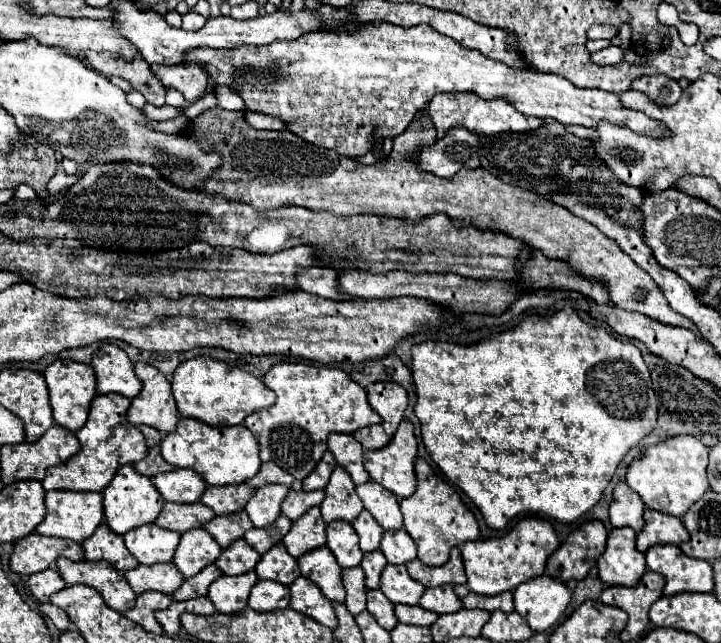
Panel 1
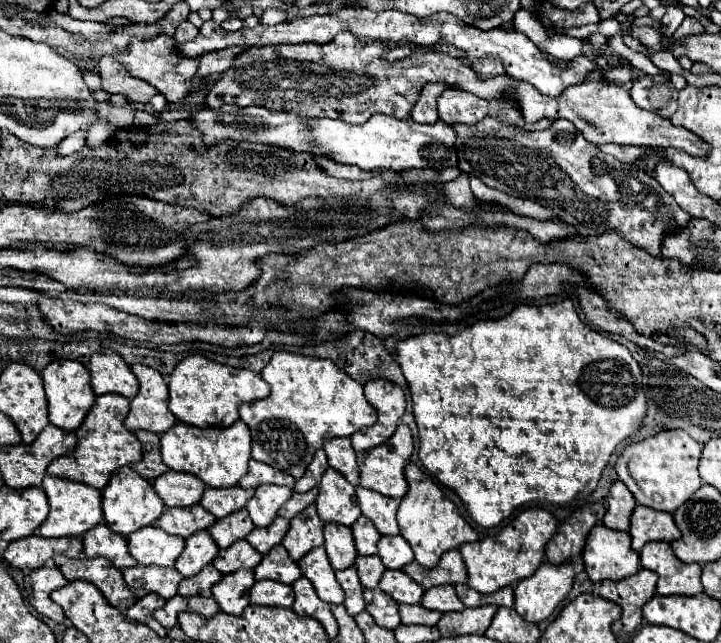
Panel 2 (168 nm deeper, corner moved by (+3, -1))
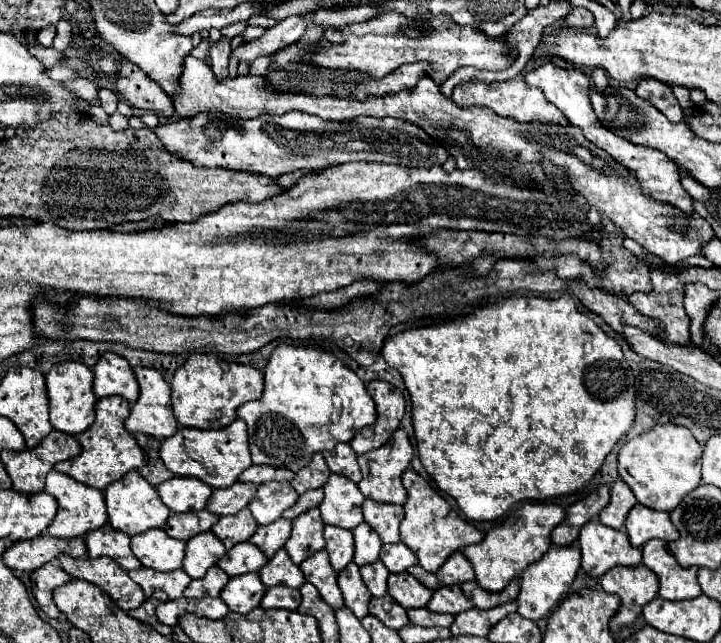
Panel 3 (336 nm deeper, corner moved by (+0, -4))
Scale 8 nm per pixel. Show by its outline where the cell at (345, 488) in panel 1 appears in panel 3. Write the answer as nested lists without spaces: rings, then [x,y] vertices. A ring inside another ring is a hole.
[[[331,474],[323,490],[325,498],[319,506],[323,524],[353,530],[359,522],[363,522],[361,504],[365,496],[359,492],[355,482],[349,482],[349,478],[345,476]]]

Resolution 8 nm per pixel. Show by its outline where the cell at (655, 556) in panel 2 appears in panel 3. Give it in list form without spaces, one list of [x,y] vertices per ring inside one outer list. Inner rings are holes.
[[[649,540],[643,546],[643,564],[659,578],[659,596],[665,600],[689,600],[701,596],[697,568],[681,568],[663,540]]]

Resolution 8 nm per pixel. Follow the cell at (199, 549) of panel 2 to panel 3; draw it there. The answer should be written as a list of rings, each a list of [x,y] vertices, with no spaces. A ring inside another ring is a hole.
[[[197,534],[195,538],[187,540],[187,552],[183,560],[183,570],[191,578],[203,578],[203,574],[225,554],[223,542],[213,534]]]

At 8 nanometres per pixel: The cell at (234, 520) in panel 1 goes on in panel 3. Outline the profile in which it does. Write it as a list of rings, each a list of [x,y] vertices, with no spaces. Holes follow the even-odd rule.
[[[243,508],[239,514],[221,516],[211,532],[217,538],[221,538],[221,542],[225,544],[227,550],[231,550],[231,546],[249,540],[255,534],[255,530],[257,530],[257,522],[251,516],[251,510]]]

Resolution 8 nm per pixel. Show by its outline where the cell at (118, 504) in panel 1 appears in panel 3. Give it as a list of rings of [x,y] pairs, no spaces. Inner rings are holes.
[[[137,470],[127,472],[121,480],[109,484],[105,488],[105,504],[107,504],[107,514],[109,514],[109,524],[115,530],[121,530],[129,536],[141,534],[145,530],[151,528],[163,528],[167,518],[169,518],[169,508],[161,502],[157,490],[145,482],[145,478],[141,478],[141,474]]]

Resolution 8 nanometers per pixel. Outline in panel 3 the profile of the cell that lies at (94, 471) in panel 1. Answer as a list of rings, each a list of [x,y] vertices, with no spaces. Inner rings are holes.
[[[117,396],[101,398],[95,406],[95,414],[97,414],[95,422],[85,432],[75,436],[81,444],[81,454],[77,458],[57,464],[55,470],[75,478],[81,484],[105,490],[111,482],[121,480],[129,470],[145,466],[145,452],[141,450],[133,434],[129,434],[123,426],[125,418],[129,416],[129,404],[123,398],[117,398]]]

